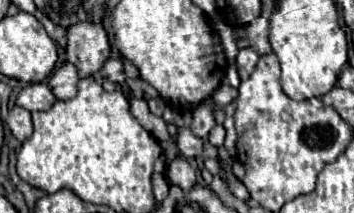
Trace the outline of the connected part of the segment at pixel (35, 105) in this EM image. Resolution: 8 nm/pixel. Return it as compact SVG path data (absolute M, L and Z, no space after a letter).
M32 83L20 91L16 103L28 111L46 111L56 103L56 97L46 83Z

